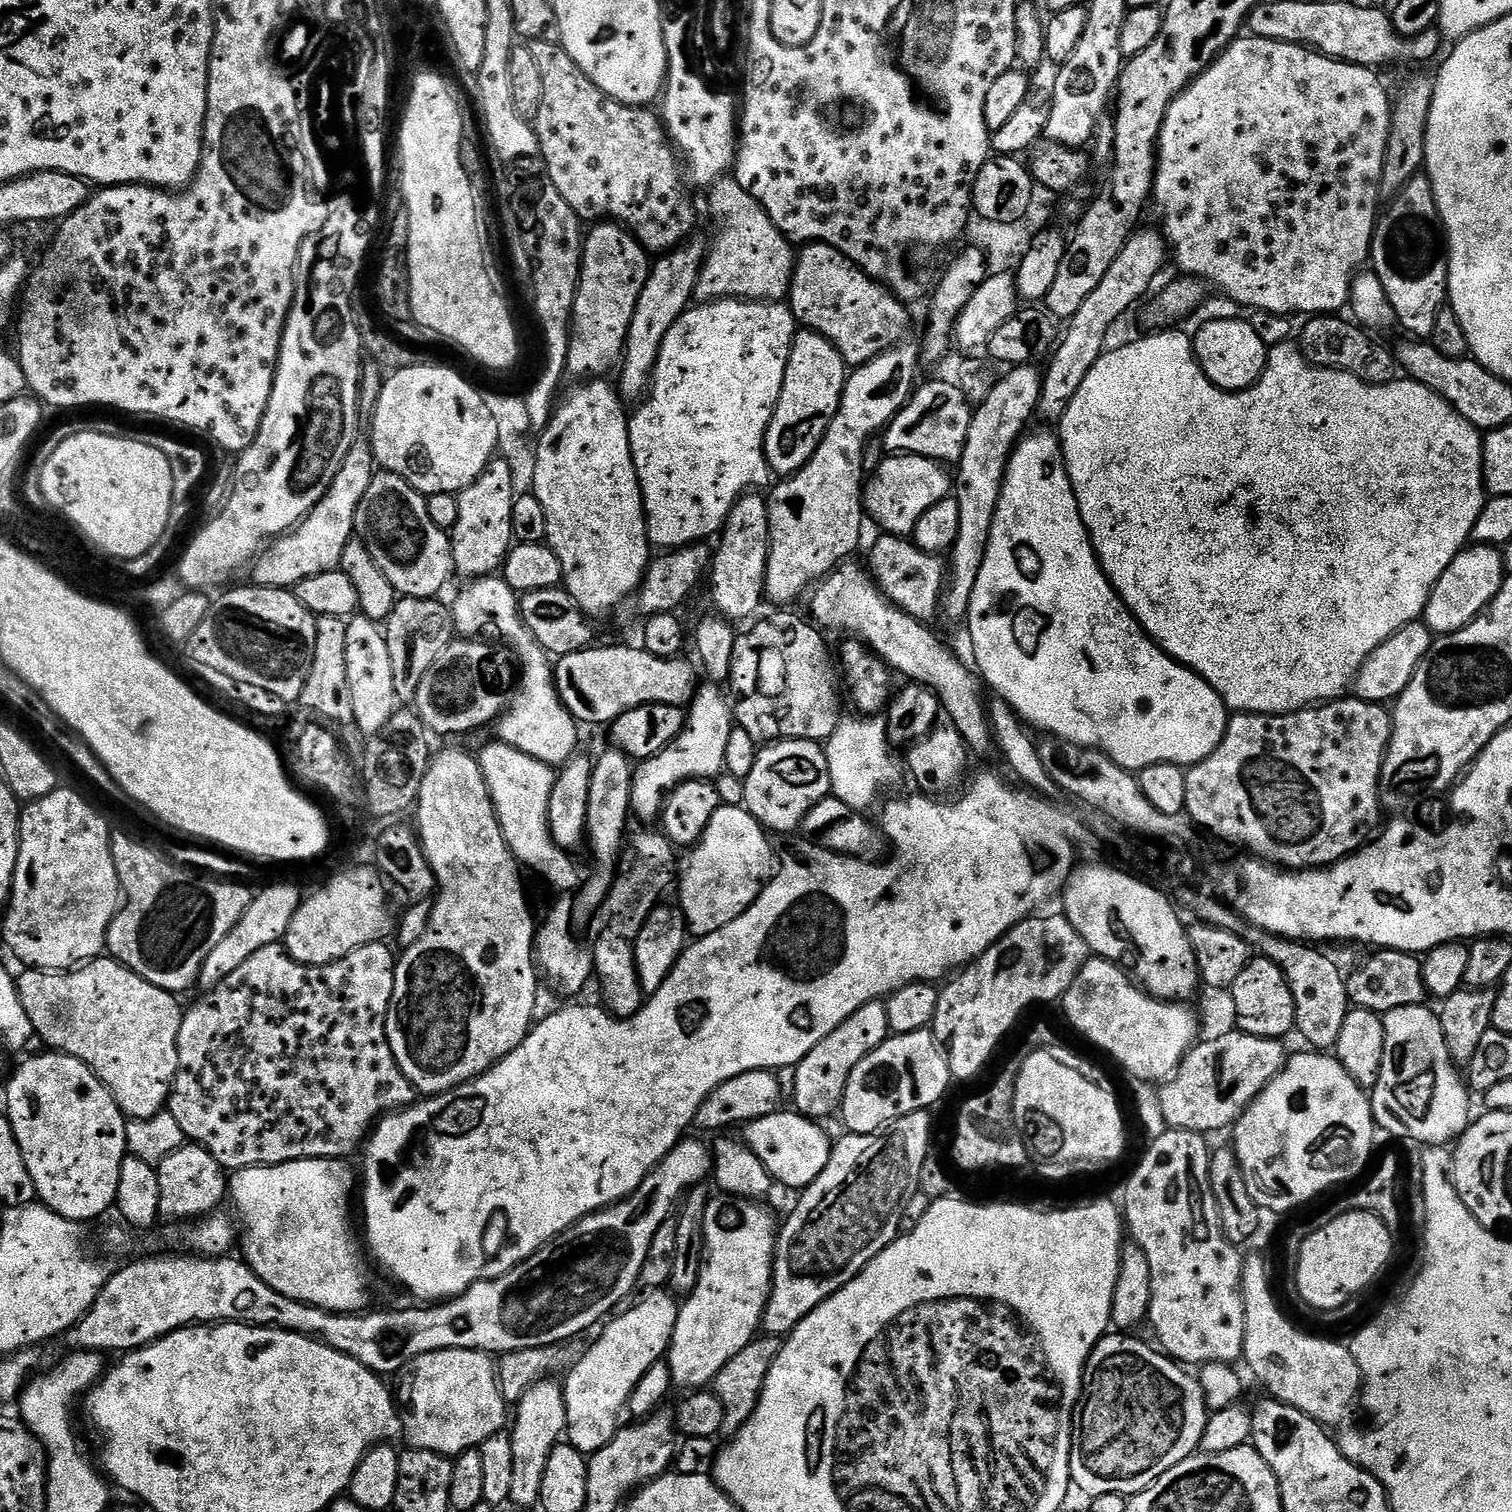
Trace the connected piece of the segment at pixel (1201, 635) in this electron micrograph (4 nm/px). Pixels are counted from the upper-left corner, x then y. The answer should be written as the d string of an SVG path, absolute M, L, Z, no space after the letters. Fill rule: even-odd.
M1160 330L1155 334L1144 334L1141 340L1133 344L1124 344L1121 348L1105 351L1104 355L1094 362L1090 374L1082 381L1078 394L1070 402L1066 414L1058 422L1058 439L1060 449L1064 455L1064 468L1068 471L1068 477L1072 483L1074 494L1078 498L1078 510L1082 514L1082 522L1086 526L1088 536L1092 540L1092 548L1100 560L1100 569L1106 574L1106 578L1114 586L1114 590L1122 598L1122 602L1132 613L1134 618L1143 626L1144 632L1152 640L1159 644L1163 652L1173 656L1179 664L1185 664L1187 668L1197 672L1208 685L1224 700L1229 710L1239 714L1241 712L1253 712L1254 714L1266 714L1277 716L1287 712L1301 712L1309 706L1319 706L1330 700L1341 699L1344 692L1353 687L1354 681L1360 675L1360 669L1402 626L1415 624L1423 617L1424 607L1432 597L1434 586L1442 574L1446 574L1446 566L1454 562L1459 552L1463 552L1469 541L1472 540L1474 522L1478 522L1478 514L1482 514L1486 499L1484 487L1484 441L1481 429L1474 427L1462 414L1458 414L1446 403L1434 390L1422 386L1417 380L1397 378L1391 384L1364 384L1358 378L1354 378L1345 372L1337 372L1335 368L1316 368L1304 359L1299 347L1292 344L1272 344L1268 350L1268 361L1264 372L1258 378L1254 386L1250 386L1241 392L1224 392L1218 386L1214 386L1206 378L1206 374L1200 369L1200 364L1192 352L1192 336L1189 333L1176 332L1180 330Z

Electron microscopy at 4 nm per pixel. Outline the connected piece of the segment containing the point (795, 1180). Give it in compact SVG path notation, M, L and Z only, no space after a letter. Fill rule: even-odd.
M781 1110L743 1125L742 1140L758 1158L758 1162L766 1166L777 1185L785 1184L788 1188L803 1190L816 1181L818 1174L826 1170L826 1162L830 1162L834 1140L824 1133L824 1126L795 1110Z

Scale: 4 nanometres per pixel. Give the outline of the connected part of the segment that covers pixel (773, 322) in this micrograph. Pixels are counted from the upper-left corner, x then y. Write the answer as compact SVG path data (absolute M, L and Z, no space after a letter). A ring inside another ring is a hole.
M714 300L701 303L699 306L689 307L670 326L666 338L662 342L662 350L656 359L656 366L652 370L652 382L646 399L639 405L635 413L631 413L628 422L630 434L630 450L634 458L634 466L638 474L640 489L644 495L644 513L648 527L648 542L656 550L675 550L697 542L707 541L707 536L715 537L723 529L730 510L740 501L740 497L760 490L760 487L770 477L768 459L764 453L764 439L766 430L770 426L770 418L776 409L778 398L782 394L782 382L786 374L786 362L790 358L792 342L796 339L798 325L791 308L784 302L761 302L758 300Z

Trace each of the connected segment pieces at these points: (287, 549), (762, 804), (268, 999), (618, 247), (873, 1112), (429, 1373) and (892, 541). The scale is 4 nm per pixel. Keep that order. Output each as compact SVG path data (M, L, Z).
M357 440L352 444L350 453L346 454L342 470L335 475L334 482L323 496L322 502L294 531L274 540L257 557L252 568L255 585L288 590L310 577L335 571L339 567L344 549L353 539L358 503L366 494L375 473L376 463L371 445L367 441Z
M777 740L761 748L764 749L757 754L748 776L743 777L743 807L769 833L795 833L808 811L831 793L826 754L814 740Z
M384 942L367 944L329 964L300 964L291 960L279 943L274 943L258 950L258 954L250 954L250 958L246 958L246 962L242 962L234 974L226 974L222 982L207 989L204 997L180 1017L176 1042L178 1066L166 1105L166 1111L174 1114L178 1126L182 1126L185 1141L210 1150L210 1154L214 1154L214 1158L218 1158L226 1170L265 1168L267 1164L285 1164L291 1160L335 1160L348 1158L356 1147L357 1151L367 1141L373 1125L389 1112L399 1112L409 1107L417 1099L418 1093L406 1074L402 1074L384 1029L388 1003L394 992L398 959L397 953L392 953L386 945Z
M600 222L592 233L583 237L584 253L580 263L580 281L576 287L576 301L572 307L572 337L568 351L567 375L576 382L588 382L593 378L603 377L621 359L624 343L630 330L630 322L634 322L634 309L638 306L638 297L642 295L642 286L646 286L646 278L650 267L650 253L632 237L626 228L611 222Z
M931 1031L911 1032L901 1036L892 1034L884 1043L879 1044L869 1056L862 1058L862 1062L858 1062L858 1066L854 1066L854 1070L846 1082L844 1103L840 1105L838 1112L839 1115L844 1115L844 1124L848 1127L845 1129L849 1133L879 1132L906 1114L931 1109L931 1104L936 1104L943 1098L948 1083L953 1083L953 1080L954 1077L948 1068L944 1053L940 1051L940 1046Z
M438 1350L416 1356L399 1373L400 1385L395 1385L394 1395L402 1417L402 1436L411 1447L437 1452L440 1456L455 1458L461 1452L479 1449L504 1424L506 1401L500 1392L498 1364L489 1353L474 1350Z
M887 534L881 535L879 538L881 540L873 546L872 553L868 556L869 565L867 564L867 567L870 569L872 579L879 584L880 591L888 601L895 604L897 608L901 608L902 611L916 617L917 620L931 621L931 616L935 617L940 607L940 593L946 579L945 561L940 556L931 556L929 552L921 552L911 539Z

